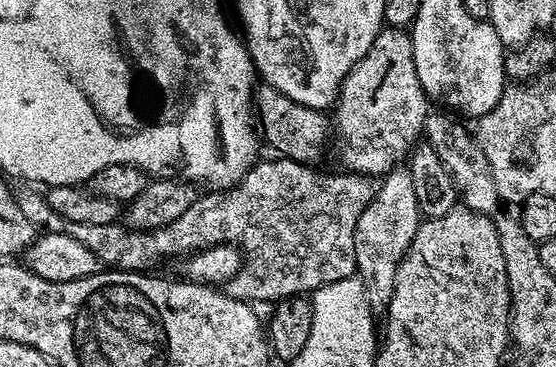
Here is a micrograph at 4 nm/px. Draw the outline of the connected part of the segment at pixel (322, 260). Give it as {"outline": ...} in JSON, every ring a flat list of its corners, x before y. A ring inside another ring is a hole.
{"outline":[[257,160,239,185,230,190,212,191,207,194,209,197,197,196,196,202,184,214,178,215,174,223,161,229,137,231,120,223,70,223,62,219,62,215,54,215,54,211,50,211,48,198,43,192,19,194,18,200,22,215,26,215,28,222,37,231,65,233,73,237,94,253,101,266,112,271,148,271,151,270,151,265,156,265,167,257,183,258,185,255,213,249,215,245,230,245,242,254,242,264,239,271,226,282,226,292,239,301,275,303,283,297,311,295,323,285,335,285,349,280,356,273,354,231,362,211,376,198,377,182,363,173,339,171,340,173,332,173,327,177,324,173,315,173,311,164,302,161,272,160,276,161]]}

